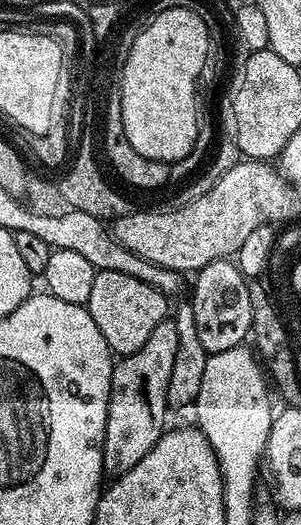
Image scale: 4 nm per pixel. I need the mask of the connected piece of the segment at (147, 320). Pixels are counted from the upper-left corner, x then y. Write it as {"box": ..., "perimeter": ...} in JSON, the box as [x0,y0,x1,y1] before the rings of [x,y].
{"box":[87,270,169,356],"perimeter":[[[97,270],[87,307],[90,316],[94,316],[94,324],[98,324],[98,332],[106,336],[109,351],[113,355],[123,356],[138,352],[138,348],[146,344],[150,332],[154,332],[154,328],[169,317],[168,302],[166,295],[149,282],[126,276],[126,272]]]}

